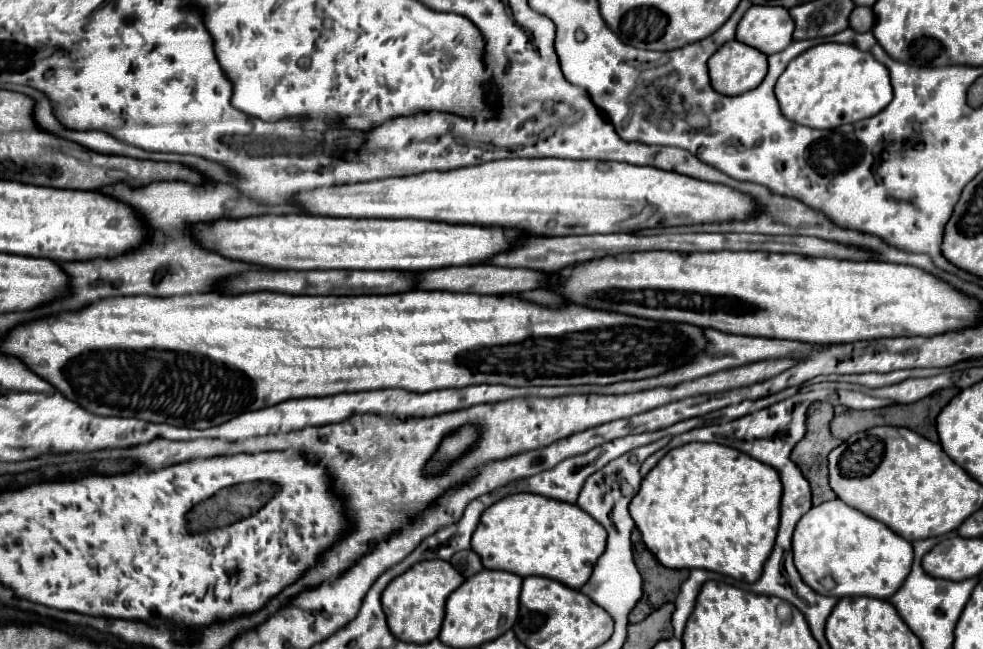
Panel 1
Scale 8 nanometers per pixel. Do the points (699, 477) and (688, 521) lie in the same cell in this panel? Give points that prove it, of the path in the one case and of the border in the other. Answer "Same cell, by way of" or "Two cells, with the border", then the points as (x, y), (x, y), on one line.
Same cell, by way of (683, 510)

